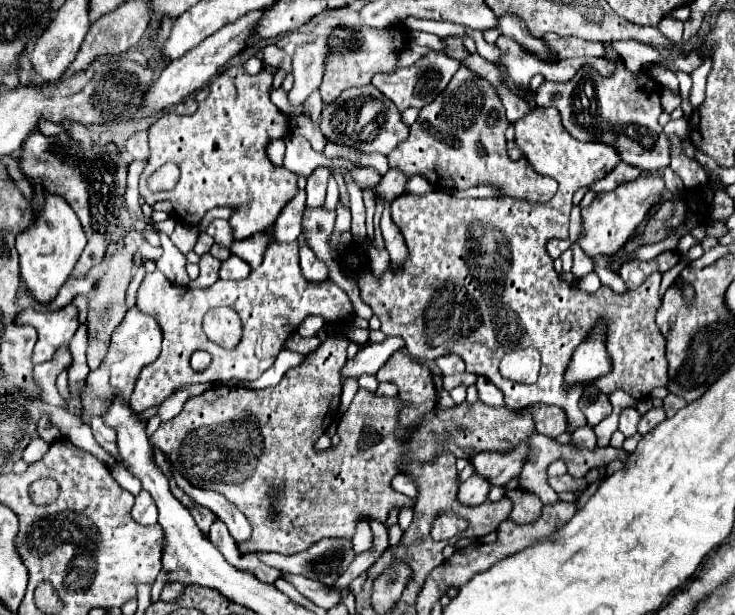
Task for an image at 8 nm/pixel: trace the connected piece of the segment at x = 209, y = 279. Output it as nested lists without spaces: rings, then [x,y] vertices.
[[[204,254],[200,258],[200,276],[196,280],[190,280],[188,286],[192,288],[210,288],[214,282],[218,282],[218,270],[220,270],[220,260],[214,258],[212,254]]]

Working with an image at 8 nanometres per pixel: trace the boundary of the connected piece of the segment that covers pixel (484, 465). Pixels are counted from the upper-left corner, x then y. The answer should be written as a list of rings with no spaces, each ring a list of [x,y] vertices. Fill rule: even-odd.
[[[518,446],[518,450],[512,450],[512,454],[482,452],[476,454],[470,462],[474,466],[474,474],[488,480],[490,486],[504,486],[506,482],[510,482],[520,474],[524,460],[526,460],[526,446]]]

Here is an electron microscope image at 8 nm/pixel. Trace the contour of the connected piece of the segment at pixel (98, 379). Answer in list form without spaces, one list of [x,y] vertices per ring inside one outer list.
[[[136,308],[126,312],[124,320],[112,334],[110,350],[108,350],[102,366],[86,376],[84,388],[78,392],[80,406],[82,406],[82,418],[86,422],[92,416],[106,414],[106,410],[110,408],[110,402],[116,396],[126,398],[126,402],[130,400],[130,394],[132,394],[132,388],[134,388],[134,382],[136,382],[140,370],[158,358],[160,342],[162,342],[162,332],[160,332],[160,326],[154,322],[154,318],[150,318],[148,314],[142,314]]]

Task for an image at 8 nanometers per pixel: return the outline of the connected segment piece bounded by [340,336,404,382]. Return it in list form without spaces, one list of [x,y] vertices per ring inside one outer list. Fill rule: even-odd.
[[[398,336],[386,338],[380,344],[372,344],[372,342],[362,344],[356,358],[348,360],[346,366],[342,368],[342,372],[340,372],[342,382],[346,378],[360,378],[362,374],[376,374],[386,364],[390,354],[394,354],[394,350],[400,350],[402,346],[404,346],[404,342]]]

